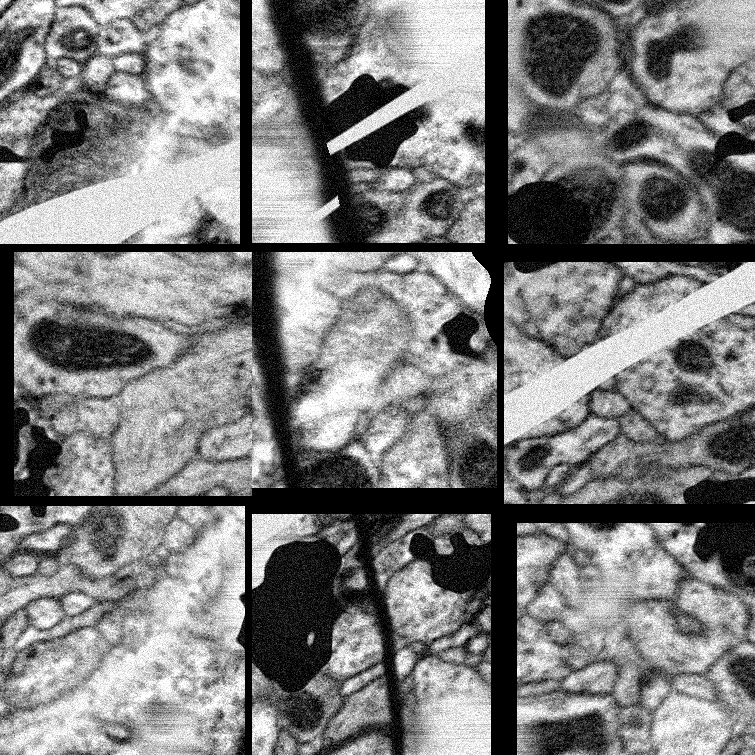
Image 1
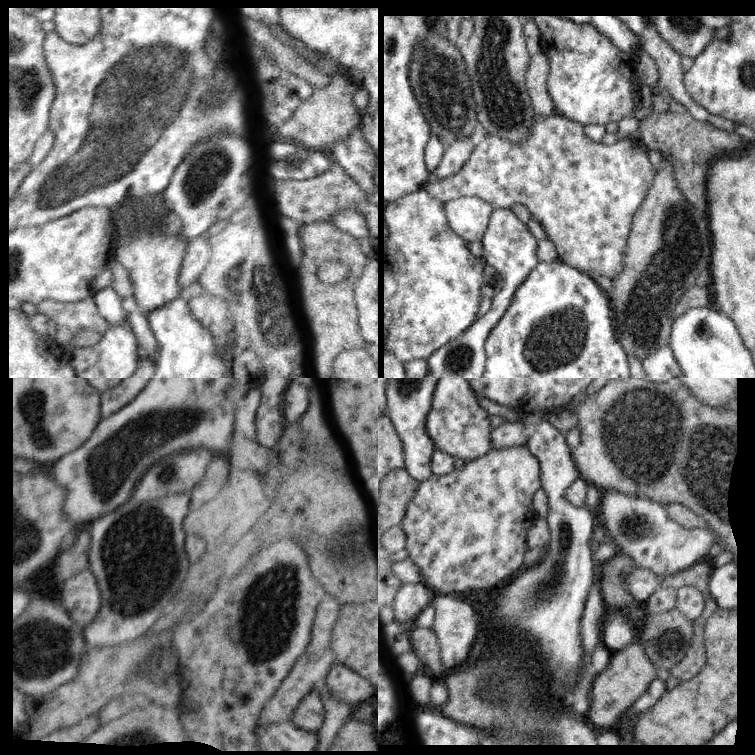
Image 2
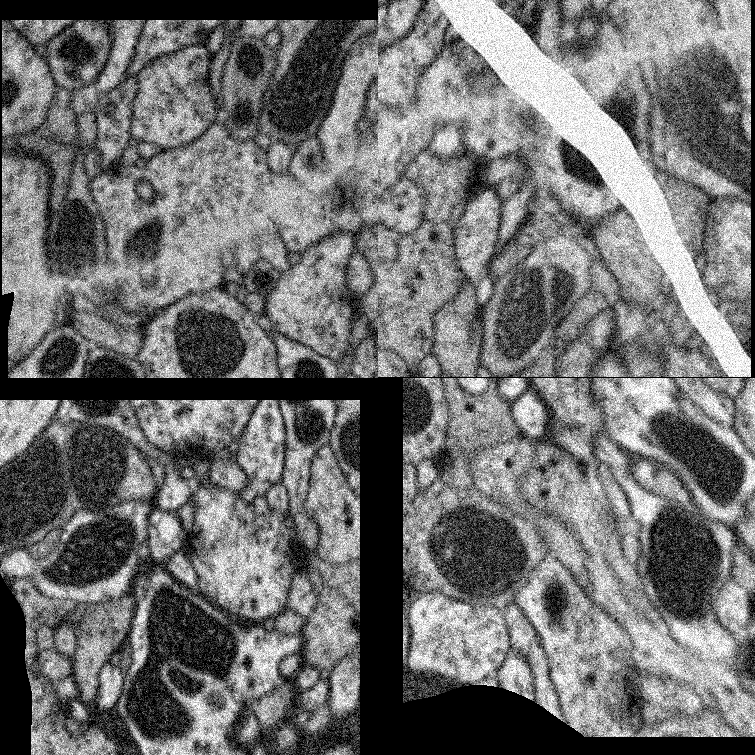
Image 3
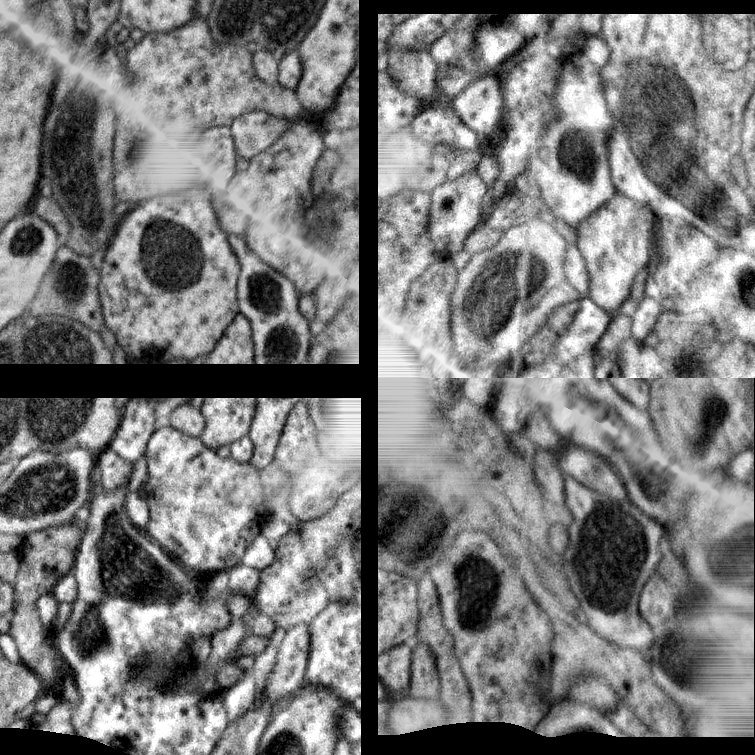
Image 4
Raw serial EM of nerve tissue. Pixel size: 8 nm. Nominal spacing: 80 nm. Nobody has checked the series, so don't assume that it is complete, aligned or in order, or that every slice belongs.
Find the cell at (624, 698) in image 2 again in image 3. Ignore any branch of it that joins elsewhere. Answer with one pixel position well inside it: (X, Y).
(98, 631)

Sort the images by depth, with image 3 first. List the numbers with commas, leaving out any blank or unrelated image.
3, 4, 2, 1

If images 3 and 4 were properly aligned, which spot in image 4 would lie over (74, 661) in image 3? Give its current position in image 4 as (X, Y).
(10, 591)

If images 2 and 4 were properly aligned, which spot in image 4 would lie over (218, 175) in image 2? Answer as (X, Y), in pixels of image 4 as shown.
(568, 175)

